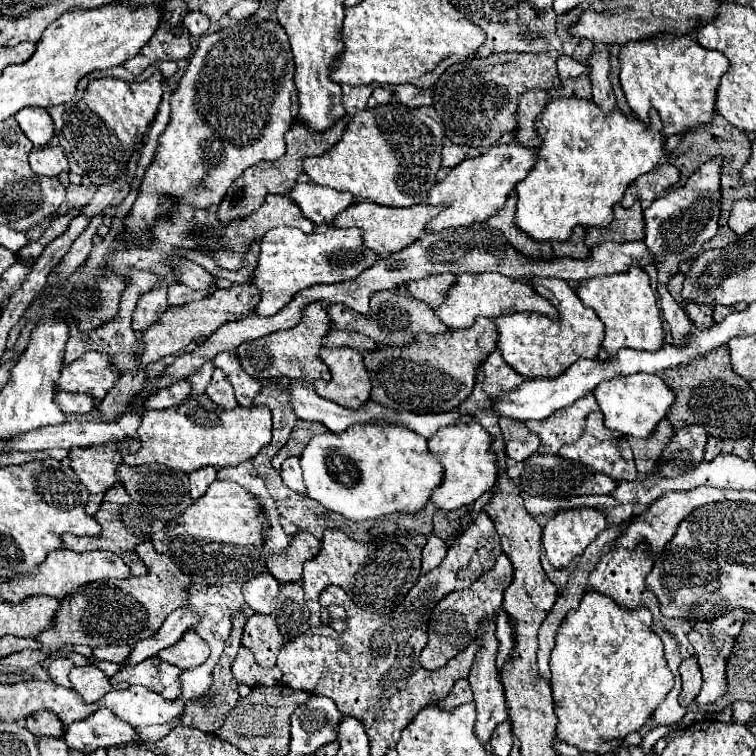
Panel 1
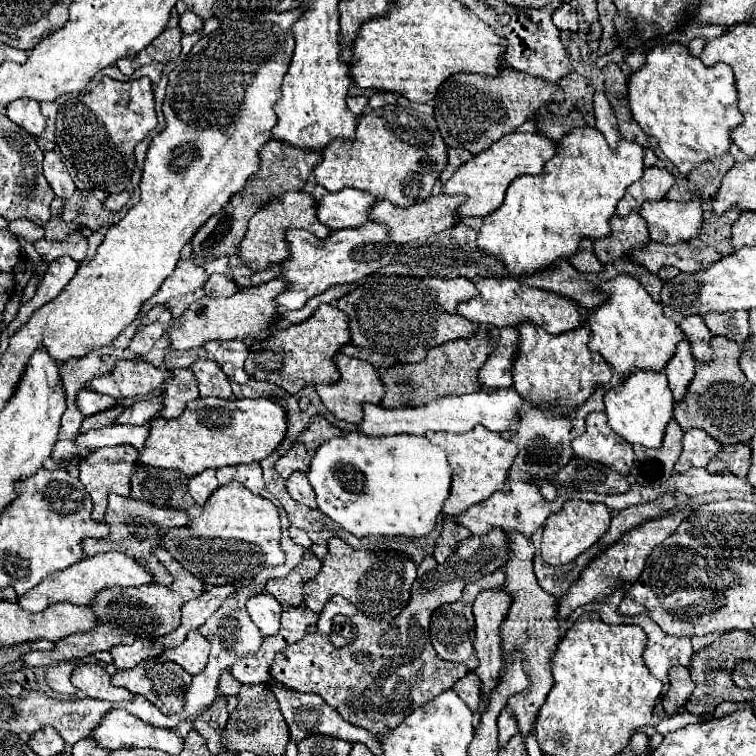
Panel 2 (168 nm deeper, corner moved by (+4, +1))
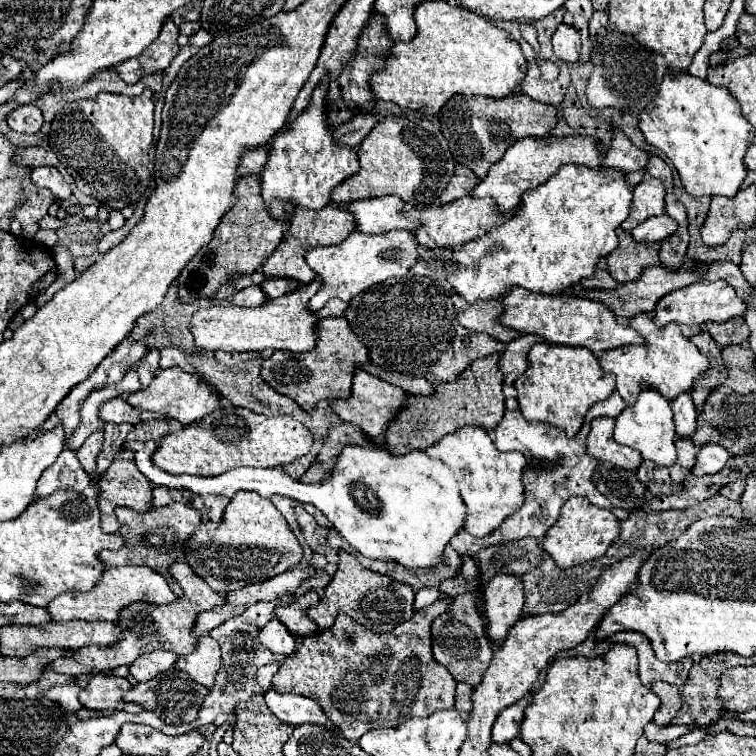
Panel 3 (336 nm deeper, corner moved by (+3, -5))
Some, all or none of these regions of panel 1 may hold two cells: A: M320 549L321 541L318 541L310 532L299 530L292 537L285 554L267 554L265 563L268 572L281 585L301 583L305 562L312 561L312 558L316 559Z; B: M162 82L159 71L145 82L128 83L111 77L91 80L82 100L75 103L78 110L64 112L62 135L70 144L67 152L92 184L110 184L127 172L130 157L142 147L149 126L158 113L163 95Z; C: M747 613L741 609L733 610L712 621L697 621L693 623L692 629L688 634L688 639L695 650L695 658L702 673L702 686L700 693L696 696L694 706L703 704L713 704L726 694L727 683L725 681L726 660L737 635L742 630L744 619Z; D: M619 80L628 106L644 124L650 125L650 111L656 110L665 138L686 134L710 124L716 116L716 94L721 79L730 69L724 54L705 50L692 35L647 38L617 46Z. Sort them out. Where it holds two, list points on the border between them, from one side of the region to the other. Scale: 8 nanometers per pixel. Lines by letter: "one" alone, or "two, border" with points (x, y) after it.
A: one
B: one
C: one
D: one

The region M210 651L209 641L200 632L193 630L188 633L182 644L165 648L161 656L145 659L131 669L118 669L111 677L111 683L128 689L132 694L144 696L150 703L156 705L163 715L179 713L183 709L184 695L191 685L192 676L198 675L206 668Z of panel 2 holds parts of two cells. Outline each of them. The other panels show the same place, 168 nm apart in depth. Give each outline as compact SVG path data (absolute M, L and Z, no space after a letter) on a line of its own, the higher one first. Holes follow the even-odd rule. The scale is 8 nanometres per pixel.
M193 630L182 644L165 648L161 658L180 665L190 675L198 675L206 668L210 651L209 641L200 632Z
M156 656L145 659L131 669L118 669L111 677L111 683L114 686L128 689L132 694L144 696L150 703L156 705L163 715L172 715L182 711L184 695L187 693L188 686L191 685L192 676L180 665Z

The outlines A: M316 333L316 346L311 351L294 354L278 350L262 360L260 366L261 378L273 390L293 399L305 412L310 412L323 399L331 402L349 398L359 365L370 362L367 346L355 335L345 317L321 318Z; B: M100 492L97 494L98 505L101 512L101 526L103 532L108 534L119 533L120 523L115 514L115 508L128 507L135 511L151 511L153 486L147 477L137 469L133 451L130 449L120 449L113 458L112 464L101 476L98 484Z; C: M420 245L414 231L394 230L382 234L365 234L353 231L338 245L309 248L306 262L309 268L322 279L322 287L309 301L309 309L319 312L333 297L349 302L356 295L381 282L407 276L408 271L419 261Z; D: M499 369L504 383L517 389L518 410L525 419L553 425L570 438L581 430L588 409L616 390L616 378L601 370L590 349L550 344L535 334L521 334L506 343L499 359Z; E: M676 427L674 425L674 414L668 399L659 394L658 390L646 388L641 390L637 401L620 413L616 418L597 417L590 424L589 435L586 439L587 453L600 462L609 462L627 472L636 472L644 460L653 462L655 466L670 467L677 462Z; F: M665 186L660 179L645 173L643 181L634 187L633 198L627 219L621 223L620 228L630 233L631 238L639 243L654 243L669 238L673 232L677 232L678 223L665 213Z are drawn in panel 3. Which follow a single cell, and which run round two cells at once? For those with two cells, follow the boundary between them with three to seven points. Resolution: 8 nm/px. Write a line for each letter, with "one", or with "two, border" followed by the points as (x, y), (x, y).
A: one
B: one
C: one
D: two, border (546, 341), (537, 342), (530, 349), (527, 356), (528, 366), (514, 381), (514, 385)
E: two, border (616, 418), (612, 436), (621, 444), (634, 448), (644, 459)
F: two, border (664, 213), (645, 219), (629, 232)

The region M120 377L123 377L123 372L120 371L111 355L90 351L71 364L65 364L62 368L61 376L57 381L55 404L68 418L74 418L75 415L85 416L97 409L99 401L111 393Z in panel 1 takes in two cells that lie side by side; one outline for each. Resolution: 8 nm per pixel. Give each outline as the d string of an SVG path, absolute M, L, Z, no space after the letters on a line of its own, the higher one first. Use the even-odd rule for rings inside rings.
M90 351L71 364L65 364L57 381L57 391L89 394L96 401L107 397L123 377L111 355Z
M57 391L55 404L66 417L74 418L75 415L85 416L90 411L97 409L99 401L91 398L89 394Z

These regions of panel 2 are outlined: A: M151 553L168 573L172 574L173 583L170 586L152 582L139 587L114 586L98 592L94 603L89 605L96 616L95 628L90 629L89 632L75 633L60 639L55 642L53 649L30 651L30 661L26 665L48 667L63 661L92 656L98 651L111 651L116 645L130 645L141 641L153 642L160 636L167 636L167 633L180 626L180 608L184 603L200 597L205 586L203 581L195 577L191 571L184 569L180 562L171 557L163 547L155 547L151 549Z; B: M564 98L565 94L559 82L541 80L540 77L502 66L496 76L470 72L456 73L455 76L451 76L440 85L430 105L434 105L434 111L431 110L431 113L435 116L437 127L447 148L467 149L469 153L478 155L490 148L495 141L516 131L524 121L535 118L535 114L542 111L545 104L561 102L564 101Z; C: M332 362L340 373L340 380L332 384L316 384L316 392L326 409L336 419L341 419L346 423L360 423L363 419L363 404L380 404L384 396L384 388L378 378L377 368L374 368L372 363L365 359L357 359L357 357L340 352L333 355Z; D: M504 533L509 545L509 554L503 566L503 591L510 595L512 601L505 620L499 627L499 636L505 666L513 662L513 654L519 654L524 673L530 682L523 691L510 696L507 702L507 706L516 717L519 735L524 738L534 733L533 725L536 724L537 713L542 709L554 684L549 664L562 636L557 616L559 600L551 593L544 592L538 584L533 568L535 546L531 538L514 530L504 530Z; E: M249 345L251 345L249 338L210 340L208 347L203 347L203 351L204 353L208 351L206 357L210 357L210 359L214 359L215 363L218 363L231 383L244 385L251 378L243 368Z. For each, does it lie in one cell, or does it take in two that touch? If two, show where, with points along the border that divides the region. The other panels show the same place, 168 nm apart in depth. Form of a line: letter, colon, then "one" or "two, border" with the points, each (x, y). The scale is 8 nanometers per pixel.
A: one
B: one
C: one
D: one
E: one

